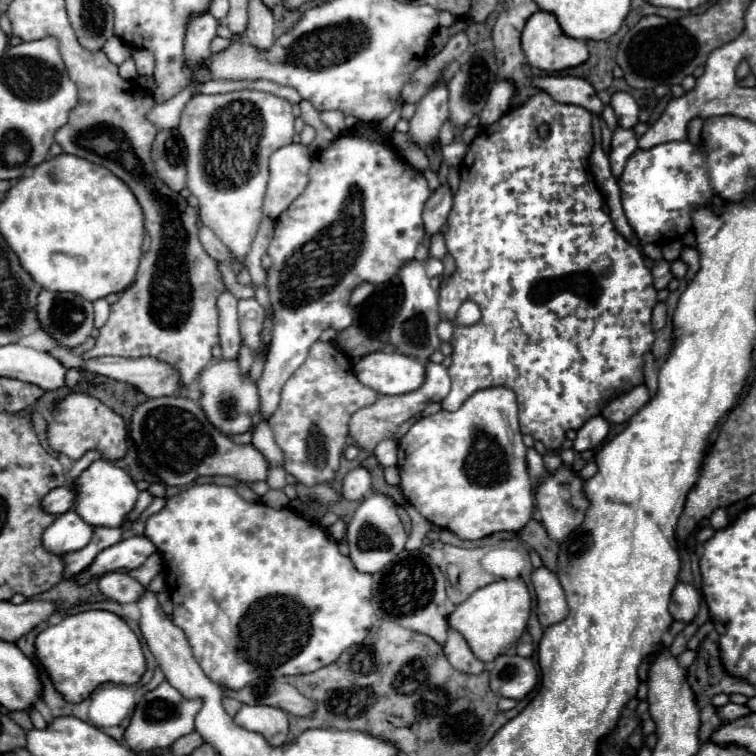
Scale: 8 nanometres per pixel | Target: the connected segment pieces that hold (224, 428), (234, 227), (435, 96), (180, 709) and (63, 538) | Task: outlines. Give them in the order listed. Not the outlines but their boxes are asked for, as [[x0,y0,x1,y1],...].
[[196,360,258,438],[178,90,294,258],[408,80,448,146],[124,680,202,754],[44,510,94,556]]

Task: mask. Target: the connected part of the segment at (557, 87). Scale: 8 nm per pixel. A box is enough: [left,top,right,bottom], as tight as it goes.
[534,76,602,114]

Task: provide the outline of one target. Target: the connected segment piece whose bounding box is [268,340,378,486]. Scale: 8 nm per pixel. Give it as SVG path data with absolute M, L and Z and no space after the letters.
M314 342L304 366L284 384L280 406L268 420L276 444L286 454L284 470L306 486L330 482L346 446L348 418L376 398L372 388L358 382L348 356L334 342Z

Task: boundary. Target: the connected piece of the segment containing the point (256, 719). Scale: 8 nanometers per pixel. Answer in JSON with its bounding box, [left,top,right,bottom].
[234,704,288,746]

